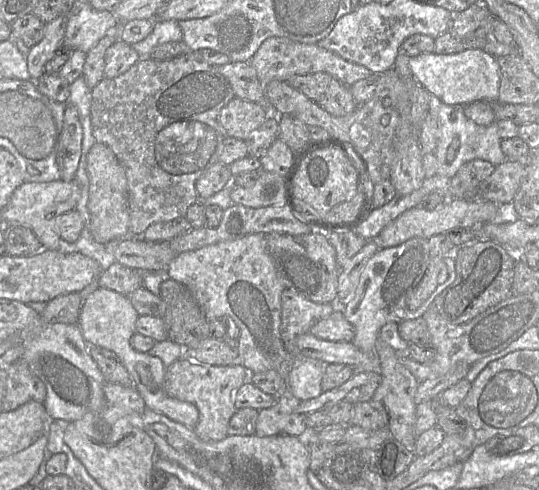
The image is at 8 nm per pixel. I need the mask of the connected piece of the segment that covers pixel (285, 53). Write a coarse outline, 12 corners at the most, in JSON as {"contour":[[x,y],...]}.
{"contour":[[267,38],[250,59],[260,81],[324,72],[352,86],[373,73],[317,43]]}

